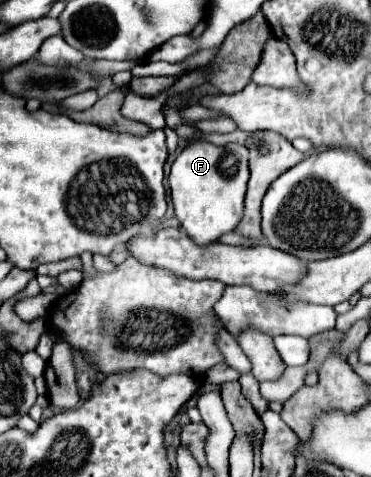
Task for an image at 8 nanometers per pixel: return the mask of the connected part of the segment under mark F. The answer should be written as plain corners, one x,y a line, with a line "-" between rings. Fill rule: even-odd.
192,141
172,163
168,177
174,213
184,233
196,245
216,243
224,233
236,231
244,213
244,195
248,183
248,149
238,143
224,147
208,141

